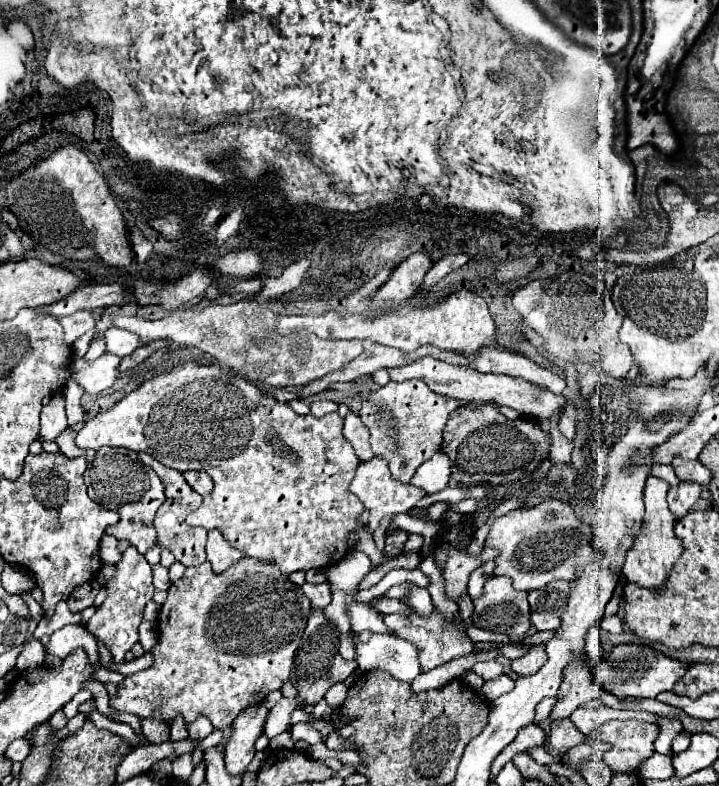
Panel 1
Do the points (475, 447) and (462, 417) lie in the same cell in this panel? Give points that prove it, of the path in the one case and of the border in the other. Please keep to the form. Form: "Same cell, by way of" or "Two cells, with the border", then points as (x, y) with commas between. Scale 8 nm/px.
Same cell, by way of (481, 427)

